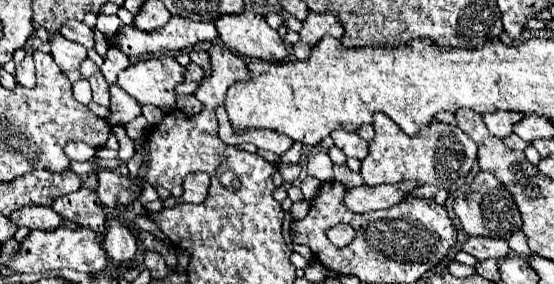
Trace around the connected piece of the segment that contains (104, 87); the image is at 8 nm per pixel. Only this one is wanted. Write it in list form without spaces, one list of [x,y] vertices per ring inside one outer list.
[[[95,73],[95,75],[89,79],[89,83],[91,83],[91,89],[93,89],[93,101],[107,107],[111,95],[109,95],[109,83],[105,81],[103,73]]]

